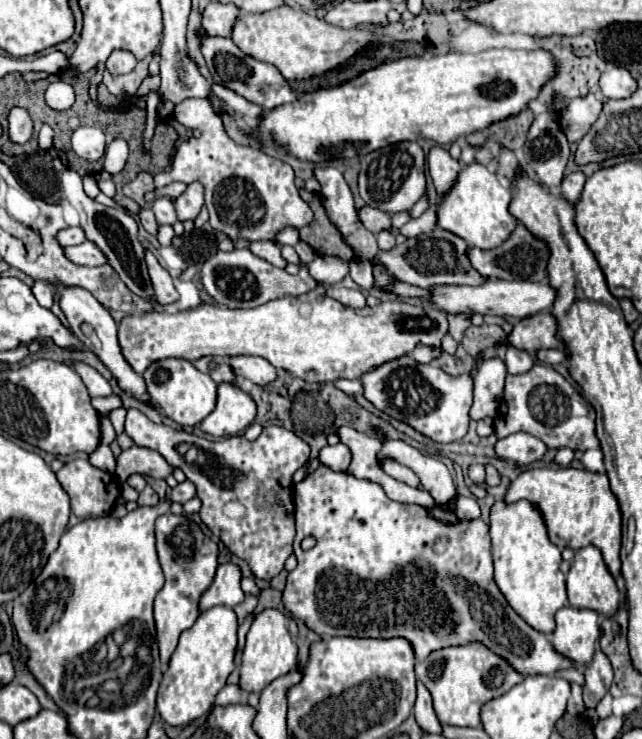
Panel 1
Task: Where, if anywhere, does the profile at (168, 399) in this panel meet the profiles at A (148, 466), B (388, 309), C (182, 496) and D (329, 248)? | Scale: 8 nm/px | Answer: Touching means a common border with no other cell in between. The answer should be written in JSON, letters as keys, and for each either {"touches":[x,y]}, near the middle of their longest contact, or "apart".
{"A":"apart","B":{"touches":[167,358]},"C":"apart","D":"apart"}

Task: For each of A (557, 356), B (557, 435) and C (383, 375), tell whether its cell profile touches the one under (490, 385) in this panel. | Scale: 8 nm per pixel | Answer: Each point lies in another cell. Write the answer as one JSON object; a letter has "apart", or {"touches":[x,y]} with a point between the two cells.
{"A":"apart","B":{"touches":[502,398]},"C":{"touches":[472,399]}}

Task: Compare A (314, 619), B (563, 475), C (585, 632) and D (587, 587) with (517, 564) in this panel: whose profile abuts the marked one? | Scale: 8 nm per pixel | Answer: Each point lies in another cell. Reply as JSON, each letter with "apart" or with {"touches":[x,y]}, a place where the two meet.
{"A":{"touches":[503,593]},"B":{"touches":[541,514]},"C":{"touches":[554,617]},"D":{"touches":[566,590]}}

